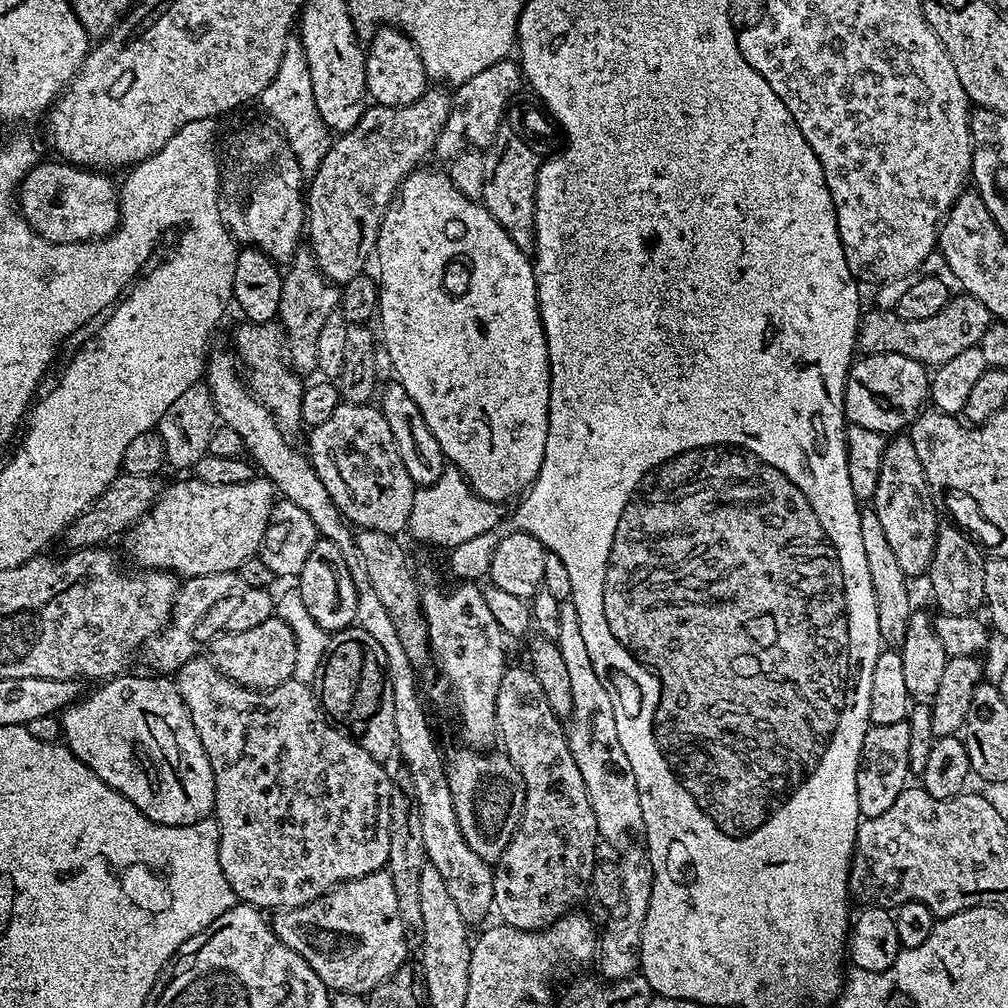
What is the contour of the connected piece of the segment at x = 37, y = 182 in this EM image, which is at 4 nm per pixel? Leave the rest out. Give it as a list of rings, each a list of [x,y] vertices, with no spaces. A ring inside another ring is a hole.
[[[41,162],[31,168],[18,185],[18,206],[31,225],[35,235],[46,238],[52,244],[83,244],[85,240],[103,240],[121,227],[120,196],[111,175],[100,170],[84,168],[67,162],[47,164]]]

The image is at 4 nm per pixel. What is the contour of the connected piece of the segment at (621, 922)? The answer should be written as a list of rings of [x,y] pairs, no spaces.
[[[643,847],[632,848],[624,857],[619,857],[623,878],[624,900],[611,913],[608,925],[602,928],[598,936],[598,961],[600,972],[605,981],[615,982],[637,975],[640,966],[640,951],[642,950],[642,926],[646,922],[646,910],[650,910],[650,894],[652,893],[652,863],[648,861],[648,853]]]

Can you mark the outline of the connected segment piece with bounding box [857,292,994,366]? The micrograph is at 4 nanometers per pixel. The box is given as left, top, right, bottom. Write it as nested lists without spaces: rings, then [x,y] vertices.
[[[965,292],[959,295],[953,295],[940,312],[922,320],[906,319],[892,308],[872,310],[869,313],[867,311],[857,336],[859,349],[867,354],[882,351],[900,352],[925,365],[939,366],[950,361],[955,355],[962,354],[962,351],[977,347],[993,323],[993,314],[986,303],[976,296]]]

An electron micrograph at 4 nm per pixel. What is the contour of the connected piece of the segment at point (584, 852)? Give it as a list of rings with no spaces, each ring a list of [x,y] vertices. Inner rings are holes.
[[[511,665],[505,669],[496,699],[496,724],[505,753],[515,762],[523,776],[527,790],[524,813],[520,819],[514,838],[506,850],[495,861],[494,898],[495,911],[500,911],[499,919],[513,928],[539,930],[561,920],[577,907],[584,886],[591,881],[592,871],[598,861],[596,854],[596,815],[593,803],[586,792],[586,784],[581,770],[574,762],[569,748],[567,731],[561,717],[554,714],[546,697],[546,690],[529,667]]]

